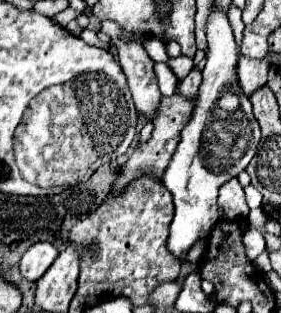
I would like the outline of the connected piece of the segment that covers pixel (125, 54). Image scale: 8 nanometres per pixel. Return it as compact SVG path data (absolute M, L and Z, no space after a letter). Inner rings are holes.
M102 21L102 31L108 33L118 49L120 55L120 65L124 69L124 75L128 79L134 103L138 113L146 115L148 121L152 121L156 107L160 103L162 93L158 91L158 81L152 71L154 61L146 55L144 47L136 41L122 41L120 33L122 27L114 21Z

